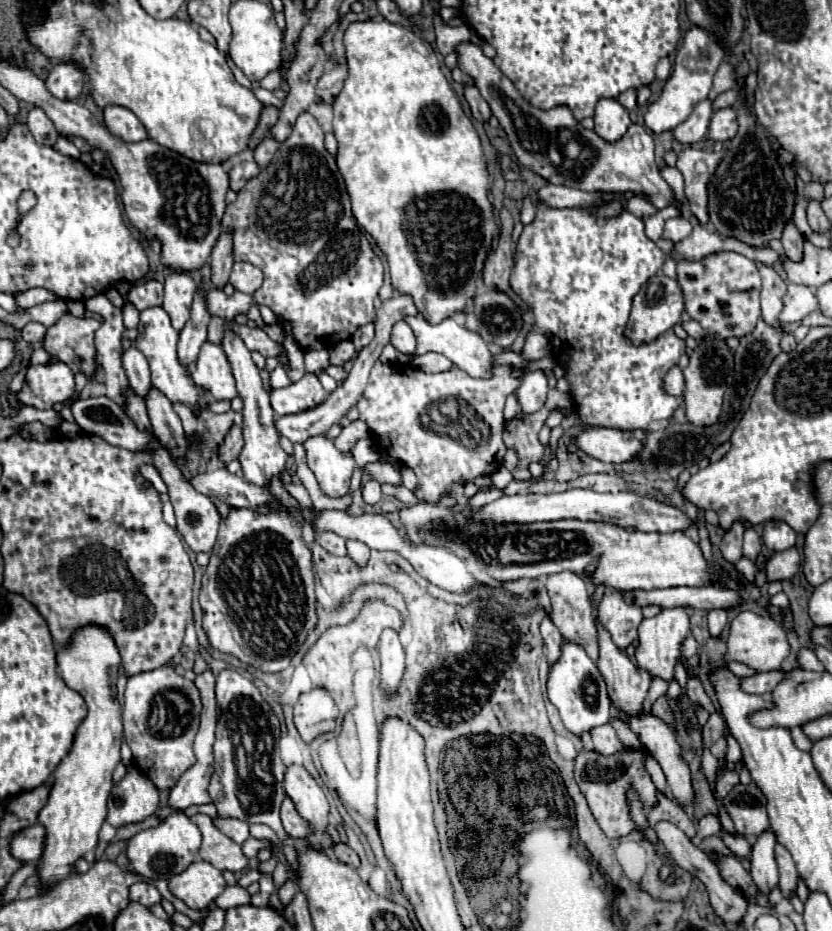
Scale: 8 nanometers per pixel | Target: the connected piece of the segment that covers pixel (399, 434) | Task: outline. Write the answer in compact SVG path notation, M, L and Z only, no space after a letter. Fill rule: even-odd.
M377 361L357 409L377 445L415 471L421 487L415 491L419 499L435 501L449 487L455 497L463 497L463 487L455 485L457 481L491 475L501 467L507 451L501 441L505 397L519 383L521 377L513 375L513 367L493 367L491 377L475 379L459 367L427 375L417 367L391 367Z

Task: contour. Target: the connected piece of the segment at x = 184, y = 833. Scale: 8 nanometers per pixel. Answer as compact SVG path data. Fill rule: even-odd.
M175 811L157 827L141 831L133 839L129 839L127 857L139 875L145 875L151 879L171 879L173 875L179 875L181 871L185 871L195 861L199 845L201 845L199 827L183 811Z

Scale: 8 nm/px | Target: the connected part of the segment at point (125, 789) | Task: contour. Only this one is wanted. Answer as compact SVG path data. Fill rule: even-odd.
M129 771L113 785L107 801L107 823L121 827L151 817L159 805L159 791L141 771Z

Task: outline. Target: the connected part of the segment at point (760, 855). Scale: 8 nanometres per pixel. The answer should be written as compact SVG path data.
M763 831L755 839L753 851L751 851L751 877L765 895L779 883L777 863L773 855L775 843L777 843L775 835L771 831Z

